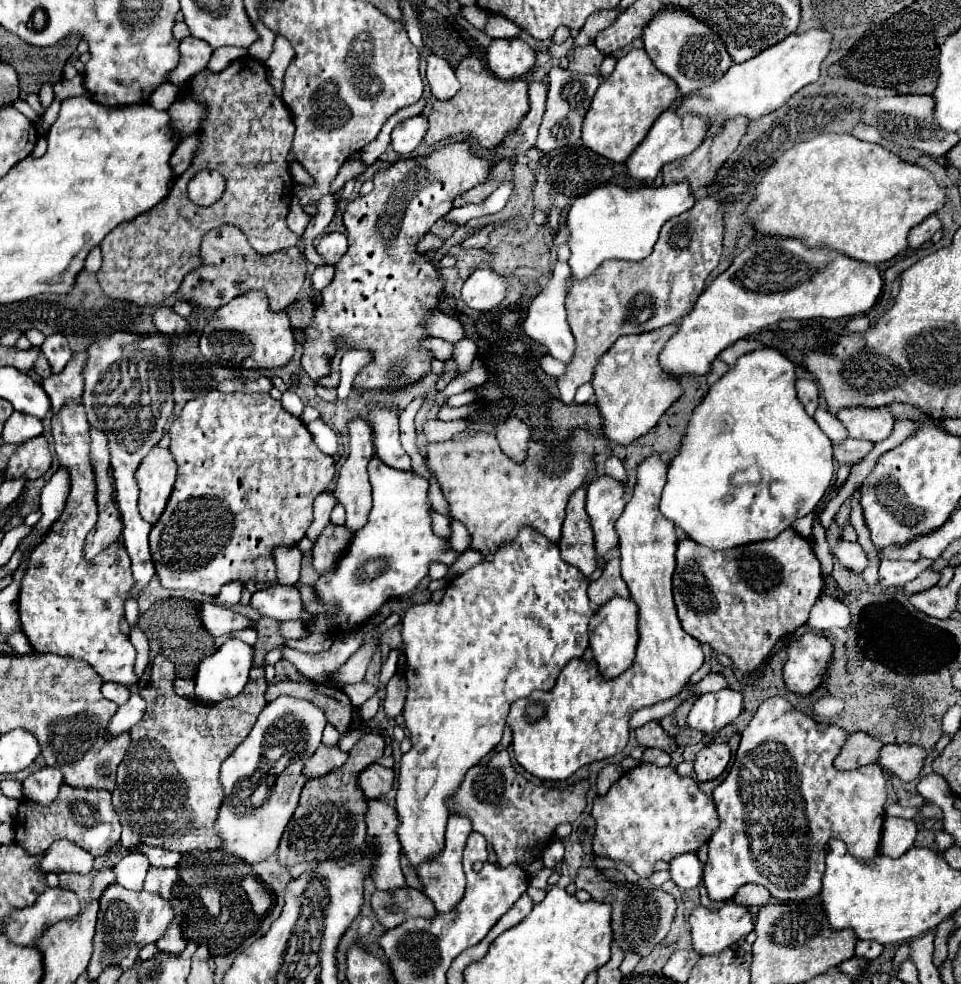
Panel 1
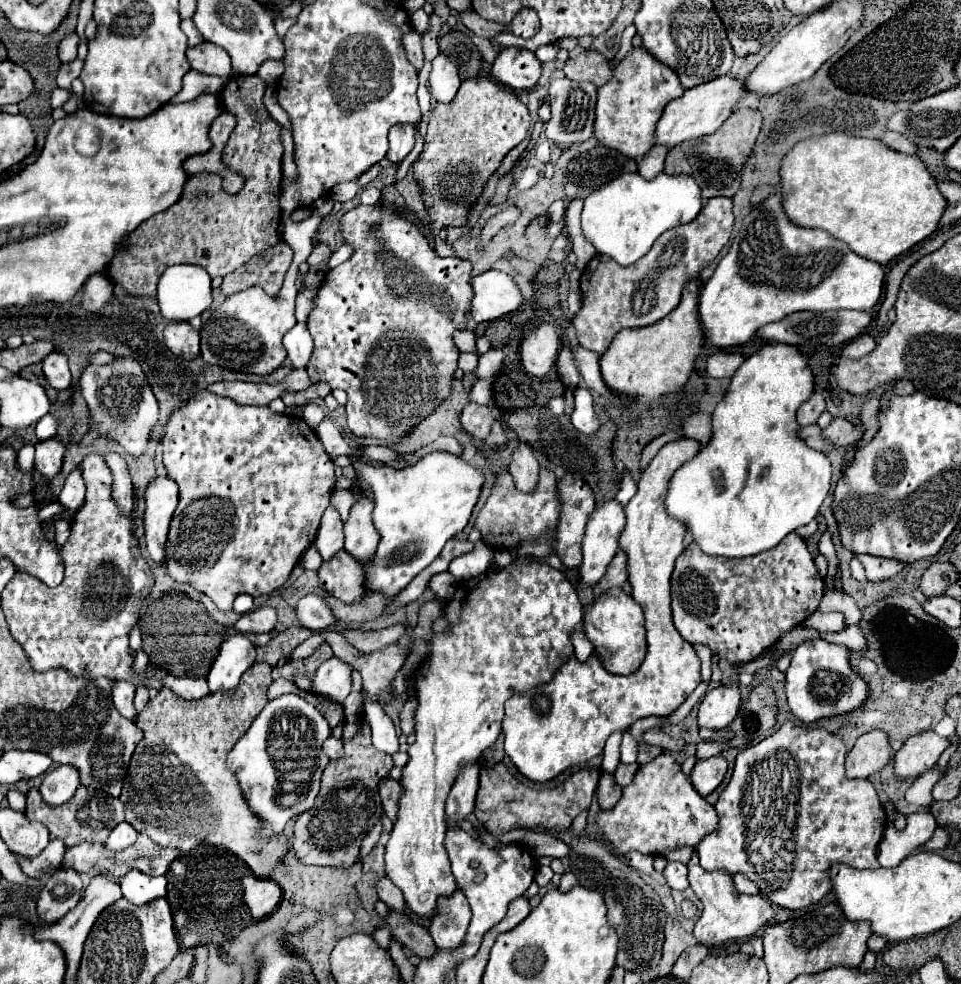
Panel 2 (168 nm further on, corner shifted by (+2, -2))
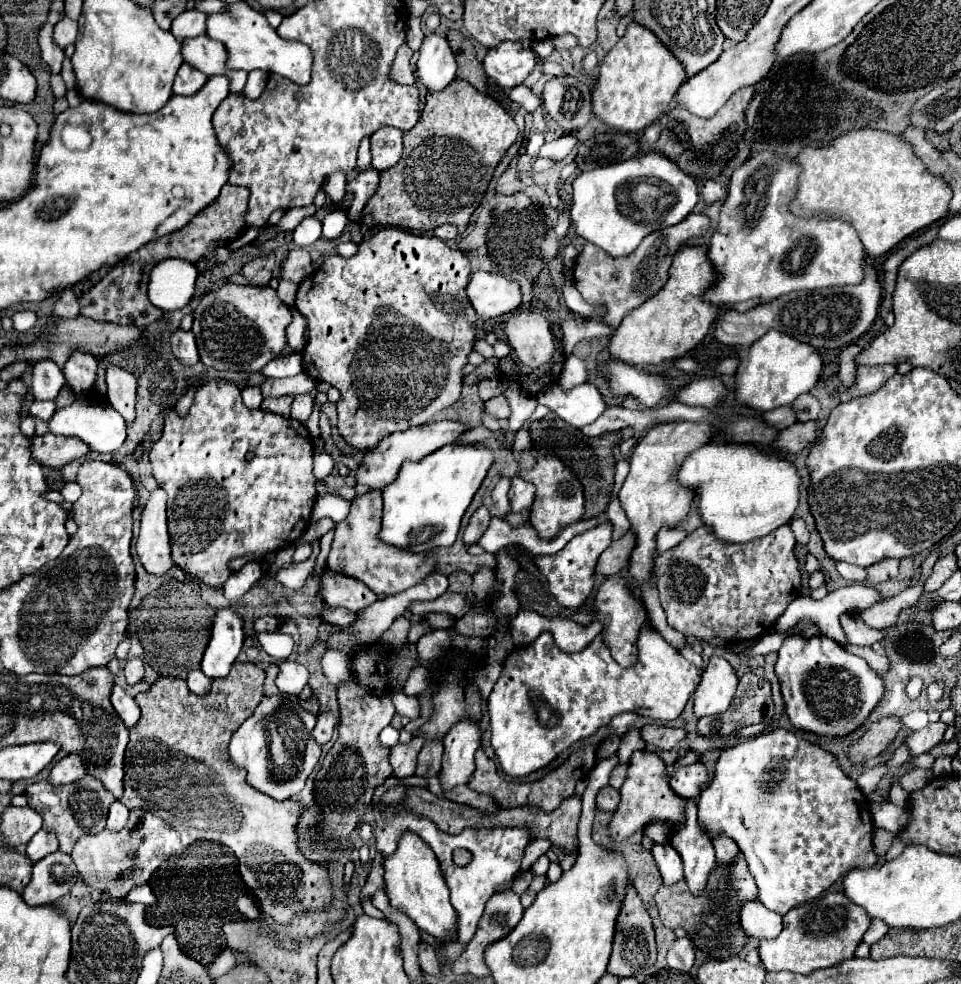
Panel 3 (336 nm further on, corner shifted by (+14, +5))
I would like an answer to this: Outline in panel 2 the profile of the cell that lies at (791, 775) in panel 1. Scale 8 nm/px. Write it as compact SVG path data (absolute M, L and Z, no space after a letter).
M793 721L781 723L773 735L759 741L757 745L741 749L737 753L737 759L735 759L731 781L715 803L715 809L717 809L717 815L719 815L719 825L713 833L705 835L703 841L697 845L697 855L701 859L701 867L705 871L723 869L731 877L735 877L737 873L747 875L759 887L759 891L761 891L761 895L765 895L765 899L769 899L771 903L775 903L779 907L785 907L785 909L803 909L803 907L809 907L813 903L819 903L823 899L823 895L829 893L827 871L833 863L847 863L847 865L857 867L857 869L877 869L879 867L879 863L877 863L877 843L883 837L883 831L885 831L885 825L887 825L887 813L885 813L885 809L883 809L883 805L877 797L877 791L875 791L875 787L869 779L847 779L845 769L843 769L845 755L847 755L847 749L845 749L843 739L839 735L829 733L827 729L821 729L821 727L801 727L801 725L795 725Z

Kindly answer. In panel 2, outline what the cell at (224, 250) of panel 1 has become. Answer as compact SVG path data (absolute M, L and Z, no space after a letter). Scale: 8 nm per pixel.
M281 241L277 247L269 247L267 251L255 255L247 265L225 275L219 285L219 291L229 297L235 291L259 285L265 289L267 295L277 295L291 261L293 251L285 241Z

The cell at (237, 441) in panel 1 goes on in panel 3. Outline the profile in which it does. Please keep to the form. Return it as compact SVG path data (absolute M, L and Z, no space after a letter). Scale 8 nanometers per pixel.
M209 380L203 386L199 386L197 392L195 392L193 406L191 406L191 410L185 418L177 416L175 410L167 410L163 436L151 446L149 460L151 460L151 466L153 466L153 478L169 494L167 520L169 520L173 560L181 570L185 570L187 574L191 574L193 578L201 580L203 584L207 584L211 588L221 588L225 584L225 580L229 578L229 574L231 574L231 570L227 568L229 560L245 556L245 554L255 554L255 558L261 560L265 554L277 552L277 550L285 548L287 544L293 544L297 540L297 536L301 536L311 524L311 510L313 510L313 504L315 504L315 498L317 498L317 490L315 490L317 480L313 476L313 440L311 440L307 428L293 418L283 418L283 416L273 414L273 412L247 408L241 400L241 390L227 380Z

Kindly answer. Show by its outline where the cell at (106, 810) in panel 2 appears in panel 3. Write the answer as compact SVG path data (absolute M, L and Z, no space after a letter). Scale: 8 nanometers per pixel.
M85 776L79 782L71 782L65 786L51 786L49 780L41 780L27 788L29 806L43 816L43 830L53 830L59 840L59 850L63 854L71 854L73 844L83 834L99 834L105 828L107 812L111 802L115 800L111 792L107 792L101 780L93 776Z

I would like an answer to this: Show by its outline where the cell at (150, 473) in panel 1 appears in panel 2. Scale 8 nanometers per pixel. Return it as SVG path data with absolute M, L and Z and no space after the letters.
M167 475L155 477L149 481L145 491L145 543L147 553L153 561L163 563L165 559L165 541L167 541L167 529L169 521L173 517L173 511L177 507L179 495L177 495L177 483L169 479Z

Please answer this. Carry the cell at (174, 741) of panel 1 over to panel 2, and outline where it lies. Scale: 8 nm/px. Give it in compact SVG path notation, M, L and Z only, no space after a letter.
M255 663L241 679L241 685L235 691L221 691L211 693L201 699L201 703L195 701L183 701L175 697L169 689L161 689L149 703L147 709L135 719L135 725L143 731L143 739L139 741L129 771L121 789L121 803L125 805L125 821L139 833L149 835L153 843L159 847L175 847L181 853L191 851L199 845L215 845L231 851L239 859L243 859L249 869L257 877L267 877L275 869L275 861L283 857L283 853L289 849L289 839L281 833L271 839L255 839L255 817L251 817L249 807L243 799L243 793L239 789L239 783L235 775L227 769L225 757L233 749L233 745L239 741L239 737L245 735L245 731L251 727L253 719L261 713L261 709L267 705L267 687L271 685L271 665L267 663Z

